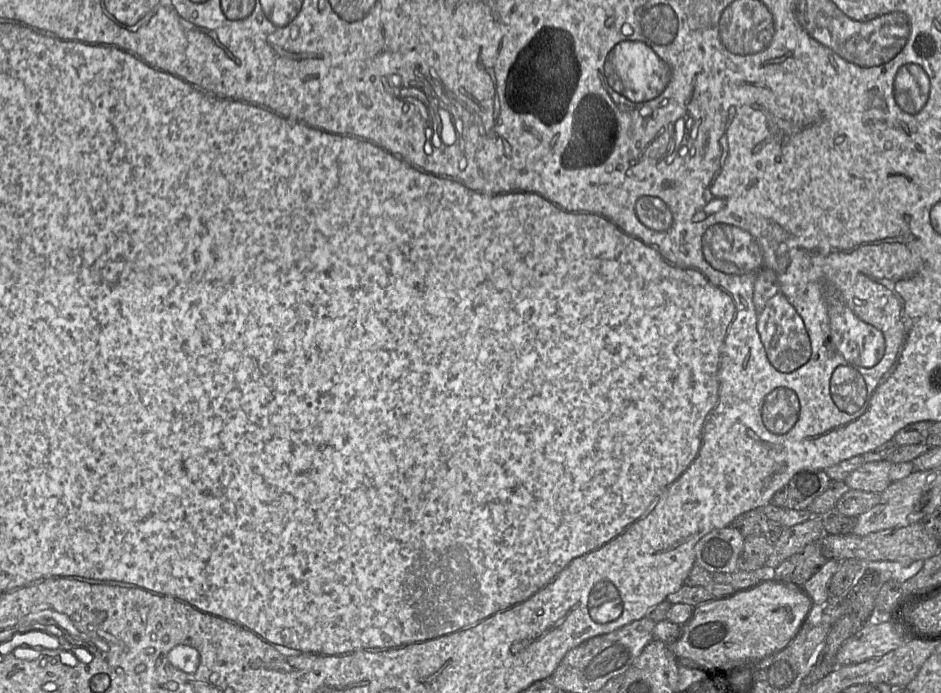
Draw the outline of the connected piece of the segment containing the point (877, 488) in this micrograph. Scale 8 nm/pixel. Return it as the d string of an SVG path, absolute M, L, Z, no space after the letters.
M888 460L865 462L851 472L844 482L850 489L882 493L891 483L891 464Z

